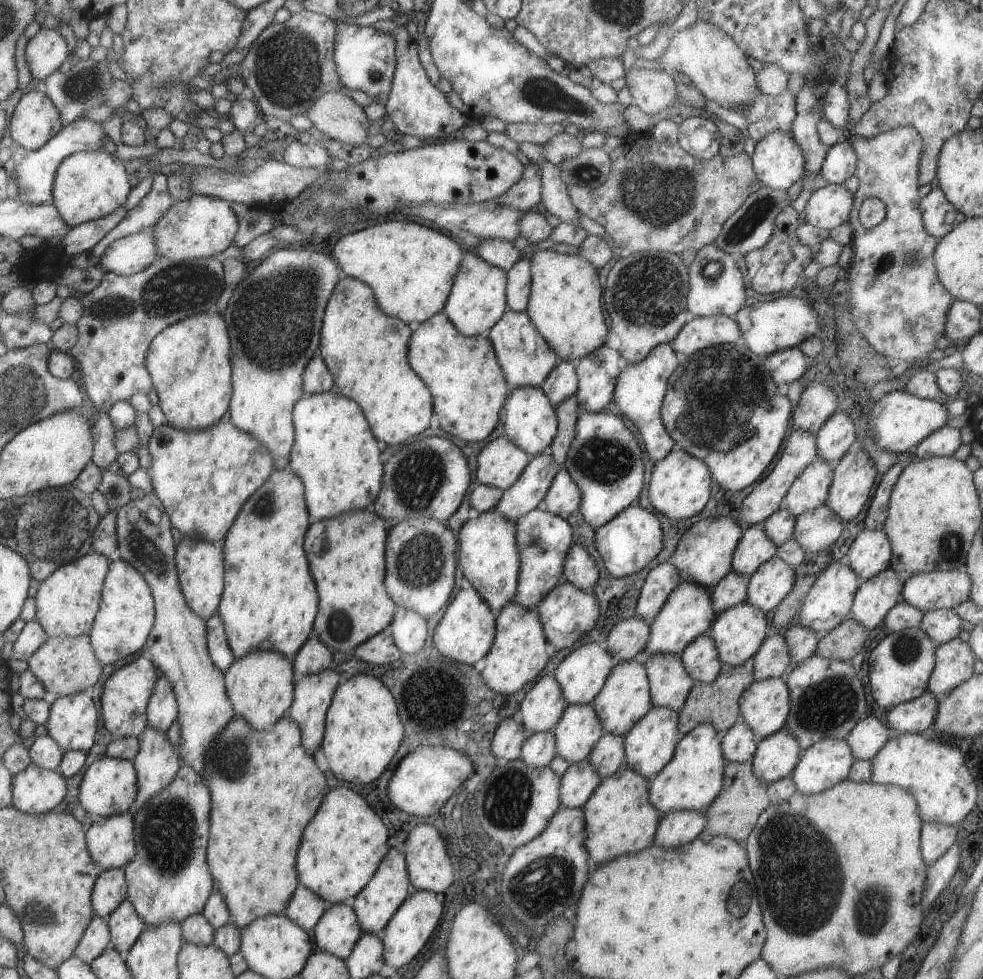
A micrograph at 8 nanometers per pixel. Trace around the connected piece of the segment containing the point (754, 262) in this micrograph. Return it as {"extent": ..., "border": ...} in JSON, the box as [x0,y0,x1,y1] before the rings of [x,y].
{"extent":[744,205,812,295],"border":[[[791,205],[787,208],[784,208],[782,211],[779,211],[779,214],[776,214],[775,220],[773,221],[773,230],[771,238],[761,247],[752,251],[749,251],[745,254],[744,260],[746,262],[746,269],[748,277],[751,279],[750,286],[752,287],[757,294],[767,295],[773,294],[773,292],[787,292],[787,290],[799,285],[801,282],[801,270],[812,261],[812,250],[797,238],[795,234],[795,229],[799,226],[797,218],[800,215],[798,212],[793,209]]]}

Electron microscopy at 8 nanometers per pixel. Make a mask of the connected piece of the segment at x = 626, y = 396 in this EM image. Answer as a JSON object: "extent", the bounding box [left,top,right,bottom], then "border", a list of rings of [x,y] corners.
{"extent":[612,344,679,462],"border":[[[658,344],[654,346],[641,362],[627,364],[616,378],[612,400],[620,412],[625,415],[637,428],[637,434],[641,436],[643,452],[659,462],[667,453],[675,448],[674,440],[665,430],[661,415],[660,406],[666,391],[667,379],[678,365],[679,356],[669,344]]]}

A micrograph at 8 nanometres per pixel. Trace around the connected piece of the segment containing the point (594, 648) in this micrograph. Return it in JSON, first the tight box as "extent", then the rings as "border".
{"extent":[553,643,617,705],"border":[[[586,643],[561,660],[553,676],[567,704],[591,705],[617,662],[604,645]]]}

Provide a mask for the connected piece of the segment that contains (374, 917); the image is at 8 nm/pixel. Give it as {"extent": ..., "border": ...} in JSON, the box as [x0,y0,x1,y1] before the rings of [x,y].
{"extent":[353,848,413,936],"border":[[[388,848],[383,858],[379,861],[373,876],[367,884],[353,897],[353,907],[357,922],[362,933],[369,933],[379,936],[384,930],[388,920],[400,907],[400,904],[409,898],[413,890],[406,871],[404,852],[396,848]]]}

